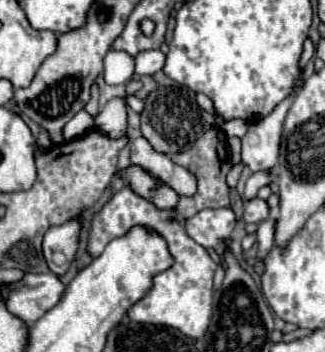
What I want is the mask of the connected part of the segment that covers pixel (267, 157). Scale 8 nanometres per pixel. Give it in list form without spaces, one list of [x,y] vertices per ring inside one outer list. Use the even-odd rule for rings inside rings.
[[[292,95],[280,101],[276,109],[258,123],[250,123],[248,133],[241,138],[241,161],[252,173],[274,169],[280,151],[280,133],[284,117],[292,105]]]

